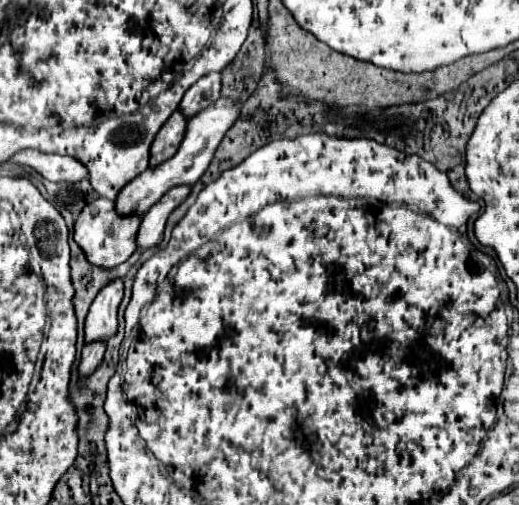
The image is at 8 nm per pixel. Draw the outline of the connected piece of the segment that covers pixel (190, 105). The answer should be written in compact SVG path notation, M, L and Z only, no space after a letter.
M214 72L214 74L206 74L206 78L200 78L182 98L180 110L186 116L194 116L200 110L204 110L206 106L210 106L212 102L216 102L220 98L220 90L222 90L222 72Z

